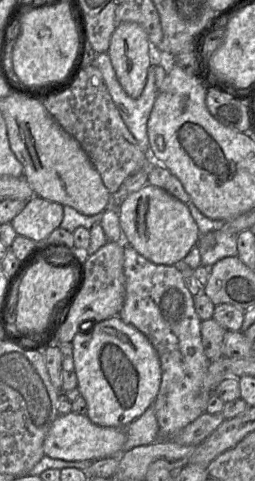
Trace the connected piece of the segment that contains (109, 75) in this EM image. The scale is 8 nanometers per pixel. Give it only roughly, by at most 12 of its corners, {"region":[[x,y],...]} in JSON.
{"region":[[154,48],[146,85],[137,99],[121,87],[108,53],[93,63],[122,120],[150,155],[147,123],[157,96]]}

